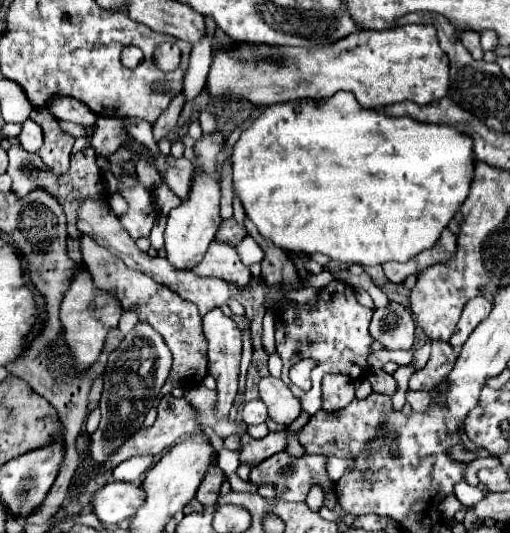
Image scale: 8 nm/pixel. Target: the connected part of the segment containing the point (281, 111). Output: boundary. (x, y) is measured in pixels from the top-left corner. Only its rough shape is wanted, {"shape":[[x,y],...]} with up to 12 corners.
{"shape":[[347,91],[265,107],[233,187],[265,239],[433,249],[473,139]]}

